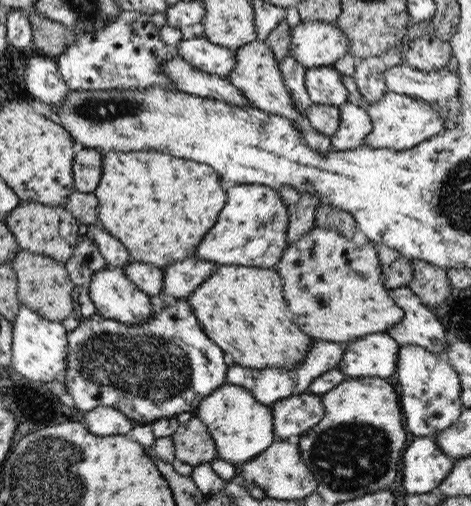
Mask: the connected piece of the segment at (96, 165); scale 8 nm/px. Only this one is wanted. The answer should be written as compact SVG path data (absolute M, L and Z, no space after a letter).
M83 148L74 153L72 161L73 187L78 192L91 193L101 177L101 155Z

